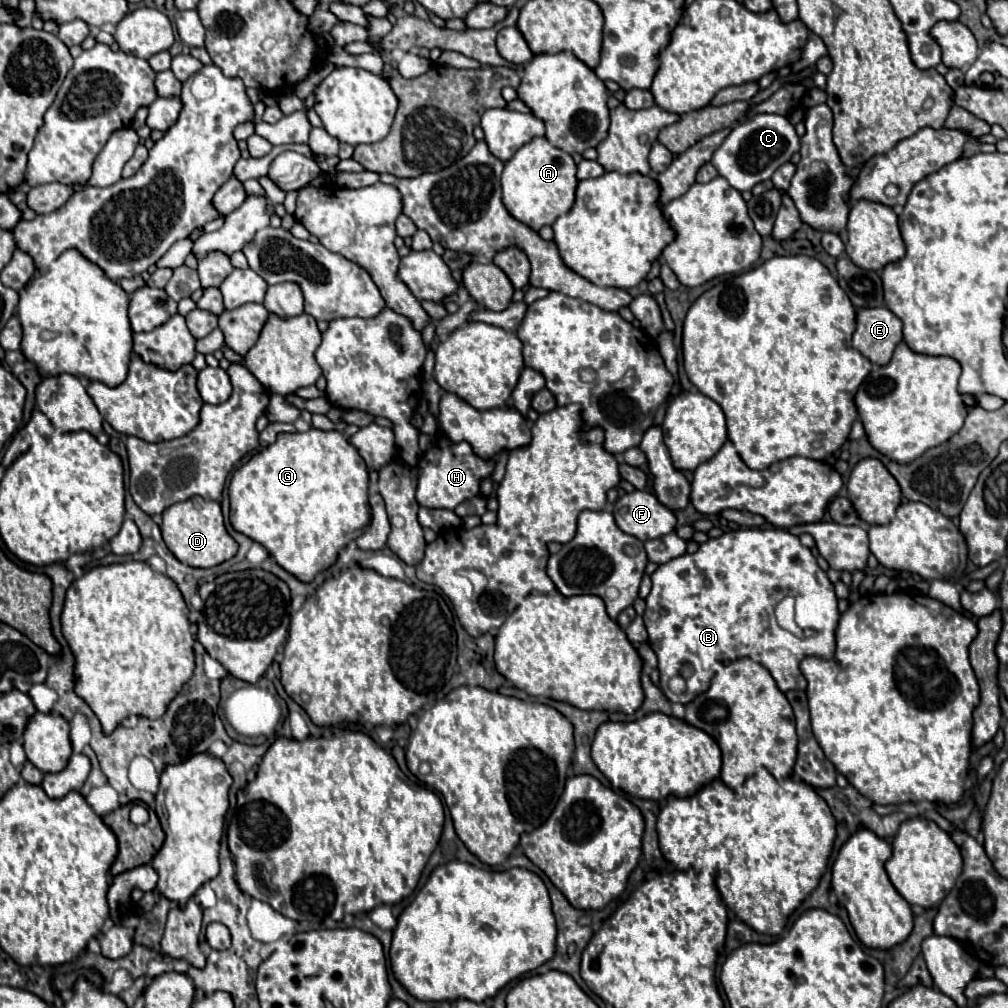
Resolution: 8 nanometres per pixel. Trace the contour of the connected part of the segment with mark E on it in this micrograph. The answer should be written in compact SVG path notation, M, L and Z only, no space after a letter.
M887 308L857 310L853 346L873 364L885 366L893 356L893 348L903 340L901 328L901 320Z

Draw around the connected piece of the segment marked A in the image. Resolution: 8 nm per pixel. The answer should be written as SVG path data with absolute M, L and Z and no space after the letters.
M533 138L521 146L515 156L505 162L501 176L503 186L503 204L513 218L539 230L545 224L553 224L557 216L569 212L575 200L577 188L577 164L571 154L555 148L547 138Z

